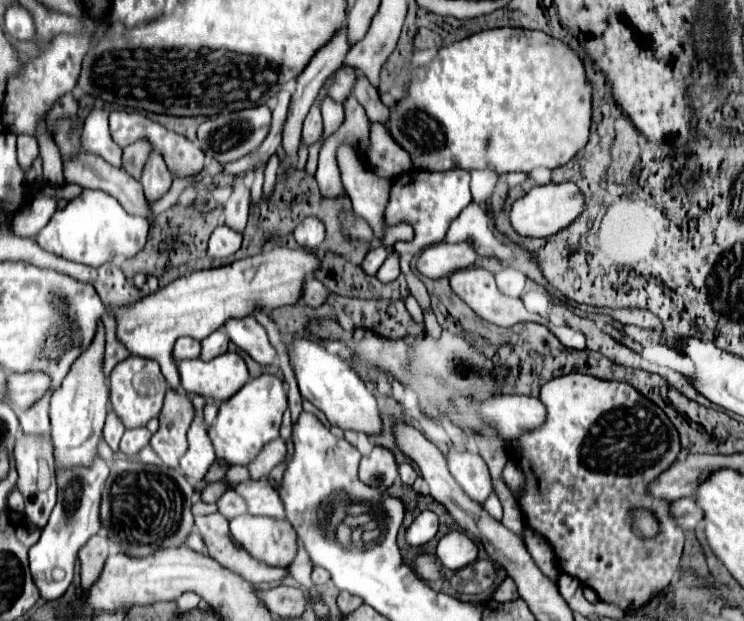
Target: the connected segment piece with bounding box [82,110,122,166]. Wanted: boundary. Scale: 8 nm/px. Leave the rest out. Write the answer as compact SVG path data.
M92 110L84 122L84 150L92 150L106 162L120 166L120 146L116 146L108 132L108 112Z

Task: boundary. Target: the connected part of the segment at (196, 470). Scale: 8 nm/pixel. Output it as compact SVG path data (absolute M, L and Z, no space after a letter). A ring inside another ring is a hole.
M196 416L188 430L188 452L180 458L180 472L190 482L202 484L206 472L214 462L216 462L216 456L212 450L212 442L208 442L204 420Z

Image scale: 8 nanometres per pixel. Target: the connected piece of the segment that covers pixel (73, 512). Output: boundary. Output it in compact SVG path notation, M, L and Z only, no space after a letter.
M96 460L96 466L88 470L72 470L72 474L58 474L58 502L52 510L48 524L42 530L40 540L30 548L30 572L42 600L58 600L70 588L74 580L74 566L80 548L100 532L100 500L102 488L108 480L108 464Z

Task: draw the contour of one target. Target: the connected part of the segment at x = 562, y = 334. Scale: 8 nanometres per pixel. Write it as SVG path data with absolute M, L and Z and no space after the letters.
M558 328L556 330L556 336L562 340L562 344L564 346L568 346L568 348L586 348L586 338L584 338L584 334L582 332L576 332L576 330L572 330L572 328Z

